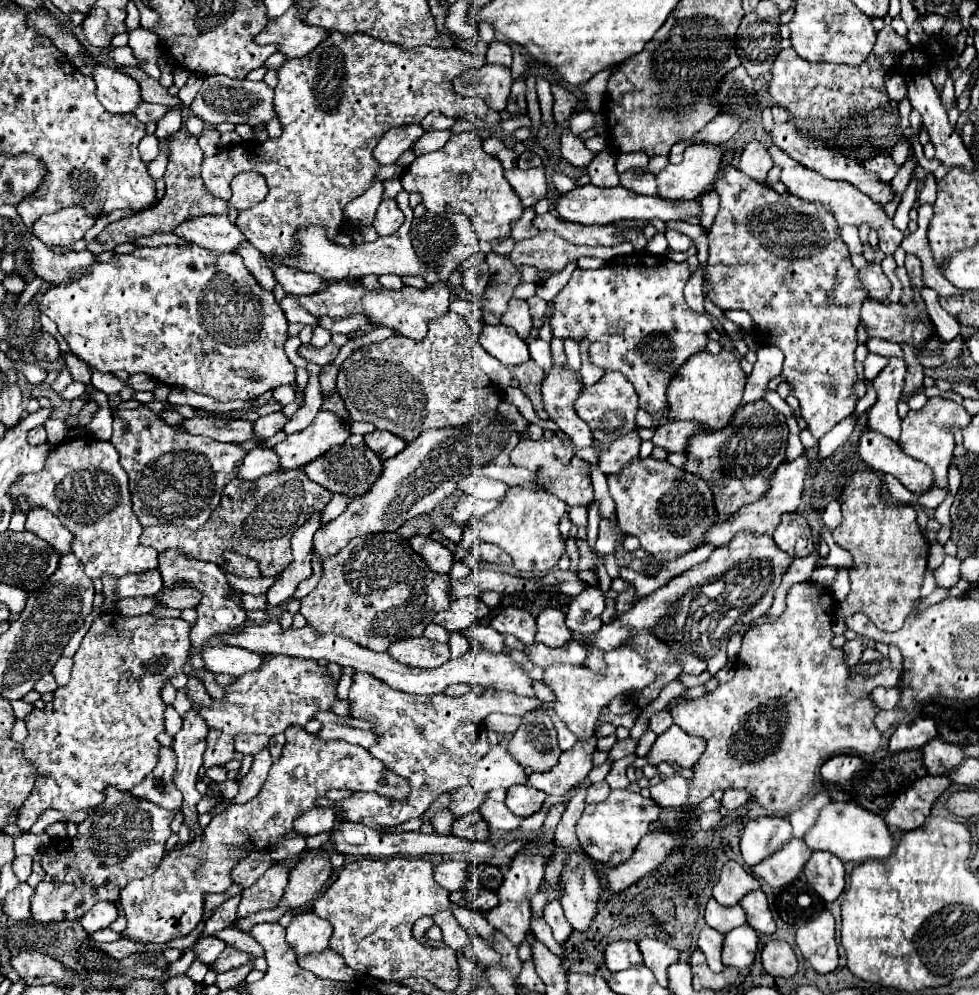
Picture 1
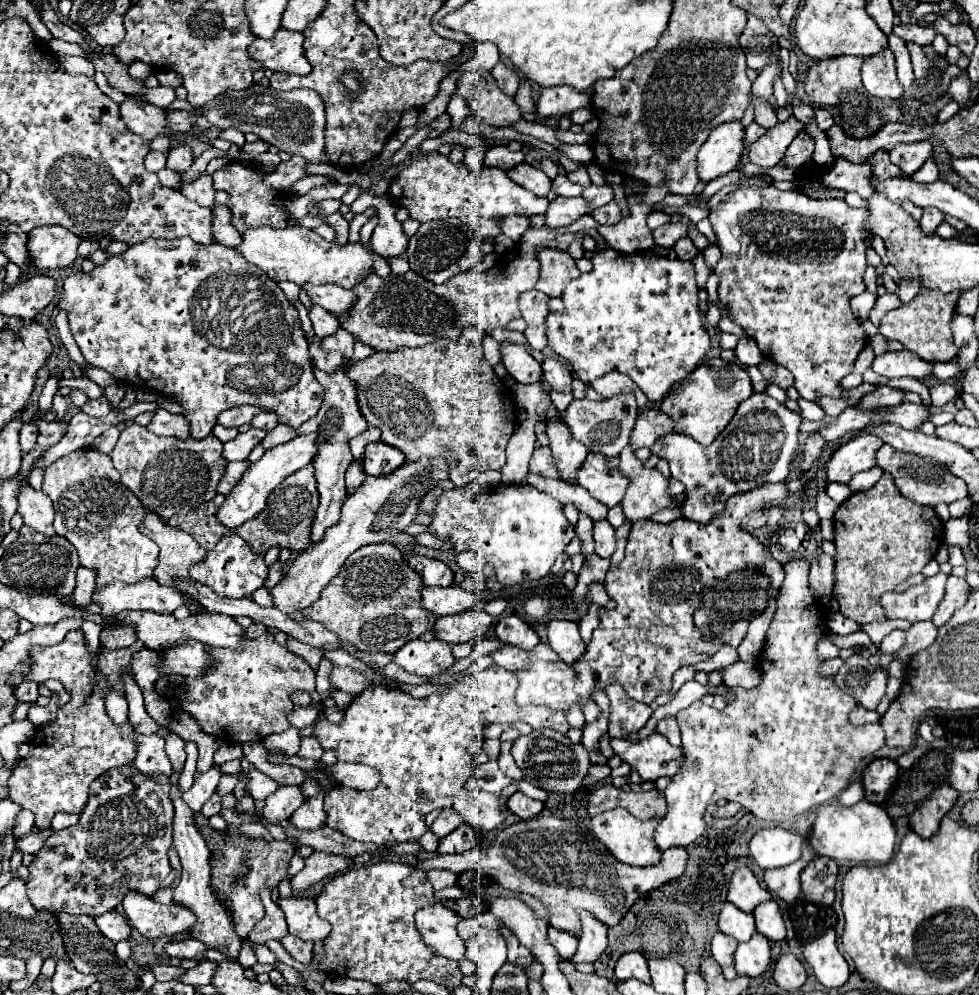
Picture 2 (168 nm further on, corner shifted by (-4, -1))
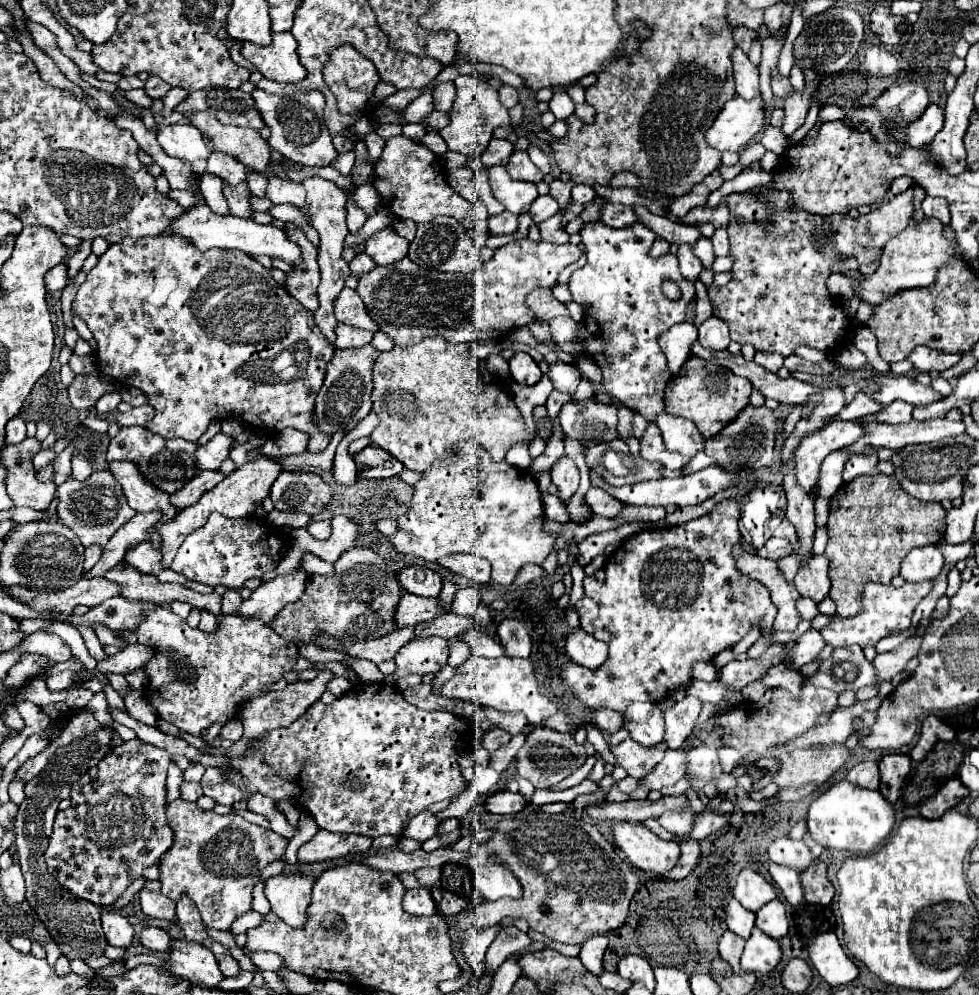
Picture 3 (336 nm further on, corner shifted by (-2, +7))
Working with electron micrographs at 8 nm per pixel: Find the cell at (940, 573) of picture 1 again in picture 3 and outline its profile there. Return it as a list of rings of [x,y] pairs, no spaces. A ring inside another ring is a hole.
[[[920,581],[920,583],[904,583],[902,587],[892,585],[874,585],[868,583],[862,591],[862,609],[858,615],[842,619],[840,615],[834,615],[832,621],[820,629],[822,639],[826,645],[832,647],[848,647],[848,645],[876,645],[880,639],[892,635],[892,633],[904,633],[910,629],[910,619],[914,615],[916,605],[930,593],[932,581]]]

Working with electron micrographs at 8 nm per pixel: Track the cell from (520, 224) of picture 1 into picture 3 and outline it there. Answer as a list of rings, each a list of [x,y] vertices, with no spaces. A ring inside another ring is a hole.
[[[502,211],[500,215],[488,217],[488,231],[490,235],[512,235],[518,227],[518,215],[510,211]]]

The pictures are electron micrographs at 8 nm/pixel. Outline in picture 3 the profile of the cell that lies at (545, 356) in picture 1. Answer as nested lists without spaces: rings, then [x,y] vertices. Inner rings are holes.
[[[556,361],[556,363],[550,365],[548,377],[554,383],[556,391],[568,393],[568,395],[572,395],[576,391],[578,383],[582,381],[582,373],[578,371],[578,367],[574,363],[568,365],[568,363],[562,363],[562,361]]]

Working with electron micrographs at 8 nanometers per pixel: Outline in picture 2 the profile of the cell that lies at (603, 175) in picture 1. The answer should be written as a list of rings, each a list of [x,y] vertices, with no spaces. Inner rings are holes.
[[[590,185],[582,191],[582,197],[592,201],[592,207],[600,207],[604,203],[610,203],[614,199],[614,191],[610,185]]]

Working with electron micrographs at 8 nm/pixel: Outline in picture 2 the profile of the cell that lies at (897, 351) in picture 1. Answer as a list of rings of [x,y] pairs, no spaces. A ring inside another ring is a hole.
[[[948,361],[948,363],[934,363],[932,371],[934,371],[932,377],[940,379],[940,381],[946,381],[946,379],[950,379],[950,377],[960,373],[960,369],[956,369],[956,363],[952,363],[952,361]]]

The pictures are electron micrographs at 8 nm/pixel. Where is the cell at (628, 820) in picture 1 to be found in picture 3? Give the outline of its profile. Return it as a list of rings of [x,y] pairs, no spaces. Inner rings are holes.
[[[612,823],[612,831],[614,831],[614,837],[616,837],[616,845],[626,853],[632,867],[636,867],[636,869],[640,869],[644,873],[650,873],[650,877],[654,877],[654,879],[668,877],[666,873],[670,869],[674,869],[674,865],[680,859],[678,843],[668,843],[668,841],[658,839],[644,825],[638,825],[638,823]]]

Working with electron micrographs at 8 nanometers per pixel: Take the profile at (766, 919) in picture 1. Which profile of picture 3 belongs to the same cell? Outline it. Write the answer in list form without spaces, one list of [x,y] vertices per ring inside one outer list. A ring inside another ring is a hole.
[[[774,899],[756,913],[756,927],[762,929],[772,939],[782,939],[788,933],[786,907],[782,901]]]

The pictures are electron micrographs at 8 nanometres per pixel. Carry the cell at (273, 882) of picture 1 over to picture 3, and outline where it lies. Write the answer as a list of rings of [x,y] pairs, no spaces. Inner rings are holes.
[[[176,799],[166,805],[166,819],[174,831],[174,845],[160,859],[160,879],[158,879],[162,883],[160,893],[172,899],[174,903],[182,895],[190,895],[190,899],[200,911],[204,925],[212,929],[228,931],[238,915],[252,909],[252,889],[258,883],[260,871],[266,865],[282,859],[288,841],[276,835],[272,829],[262,829],[254,823],[248,823],[238,813],[218,815],[214,811],[202,811],[196,803],[184,799]]]

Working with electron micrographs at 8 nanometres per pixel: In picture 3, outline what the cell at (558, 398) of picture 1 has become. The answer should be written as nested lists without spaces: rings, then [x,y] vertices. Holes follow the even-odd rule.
[[[562,457],[554,467],[552,467],[552,483],[558,487],[558,499],[568,505],[570,497],[576,493],[578,483],[580,483],[580,473],[570,457]]]

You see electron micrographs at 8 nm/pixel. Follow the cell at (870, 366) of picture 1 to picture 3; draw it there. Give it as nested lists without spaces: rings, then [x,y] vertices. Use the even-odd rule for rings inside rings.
[[[916,347],[908,359],[914,363],[914,367],[920,373],[928,373],[928,371],[946,371],[954,367],[962,359],[962,355],[960,353],[940,353],[930,347]]]

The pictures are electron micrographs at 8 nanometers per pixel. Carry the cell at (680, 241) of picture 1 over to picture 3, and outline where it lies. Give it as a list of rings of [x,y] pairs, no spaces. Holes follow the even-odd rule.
[[[680,245],[678,247],[678,261],[680,261],[682,277],[686,277],[688,281],[696,283],[696,279],[700,277],[700,271],[702,271],[702,263],[694,257],[690,245]]]

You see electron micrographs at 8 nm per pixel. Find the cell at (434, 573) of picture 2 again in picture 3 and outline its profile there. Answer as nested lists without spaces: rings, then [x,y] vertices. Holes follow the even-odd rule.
[[[406,567],[398,575],[398,583],[404,591],[420,597],[438,597],[442,591],[442,579],[438,573],[424,567]]]

